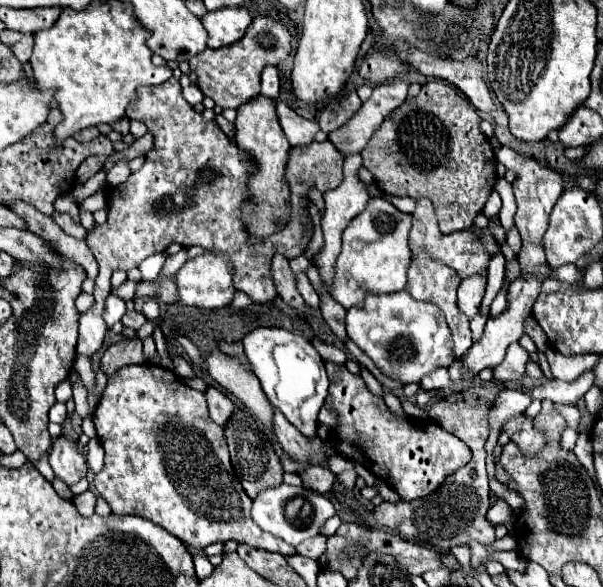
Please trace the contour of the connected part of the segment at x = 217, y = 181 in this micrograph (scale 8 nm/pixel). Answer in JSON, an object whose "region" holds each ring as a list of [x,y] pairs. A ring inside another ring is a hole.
{"region":[[[176,78],[158,86],[138,88],[138,98],[128,104],[126,116],[148,126],[148,132],[154,136],[154,146],[146,154],[144,166],[112,190],[108,220],[102,225],[96,224],[86,234],[86,244],[100,266],[100,274],[96,278],[94,304],[88,312],[80,314],[76,352],[82,356],[92,356],[102,346],[106,334],[102,310],[104,300],[110,294],[112,270],[136,268],[144,258],[162,252],[172,242],[186,248],[202,246],[216,254],[226,254],[232,264],[234,286],[258,304],[270,302],[276,296],[270,278],[272,256],[280,252],[286,258],[296,258],[310,242],[314,224],[308,214],[308,190],[318,188],[320,192],[326,192],[342,182],[344,156],[332,142],[310,142],[292,148],[290,162],[286,164],[286,180],[300,190],[290,190],[290,222],[286,222],[286,230],[272,234],[272,238],[254,238],[246,234],[246,226],[240,232],[242,198],[246,198],[242,190],[246,190],[246,178],[250,178],[254,162],[250,162],[250,154],[242,154],[242,150],[226,138],[216,122],[204,122],[202,116],[194,112],[194,108],[182,98],[180,82]],[[304,214],[308,216],[308,226],[302,220]]]}

